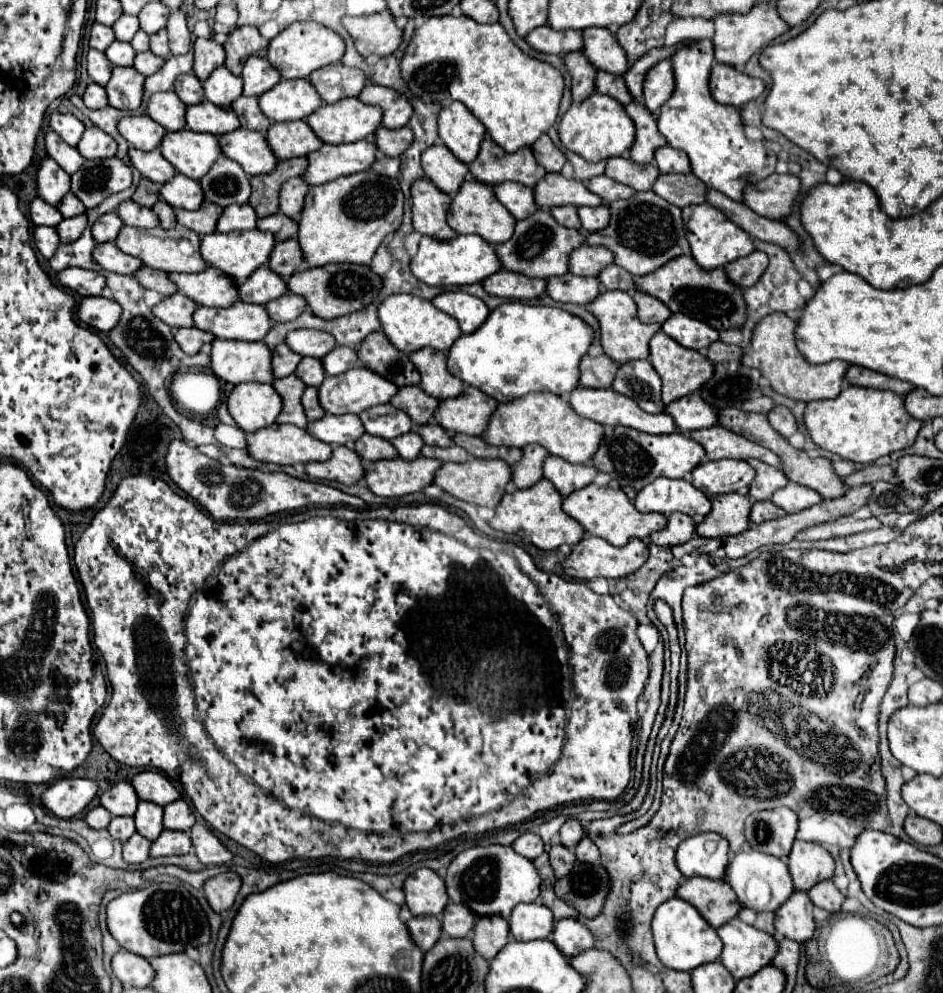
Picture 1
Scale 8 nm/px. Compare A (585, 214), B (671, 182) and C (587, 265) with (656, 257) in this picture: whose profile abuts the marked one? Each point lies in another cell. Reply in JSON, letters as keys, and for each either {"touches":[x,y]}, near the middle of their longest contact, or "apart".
{"A":{"touches":[604,226]},"B":{"touches":[665,199]},"C":{"touches":[604,247]}}

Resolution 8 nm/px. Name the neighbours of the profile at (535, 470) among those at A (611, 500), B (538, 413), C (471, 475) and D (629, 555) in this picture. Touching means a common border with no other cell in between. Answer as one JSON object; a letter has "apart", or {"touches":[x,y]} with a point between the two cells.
{"A":"apart","B":{"touches":[537,444]},"C":{"touches":[511,473]},"D":"apart"}

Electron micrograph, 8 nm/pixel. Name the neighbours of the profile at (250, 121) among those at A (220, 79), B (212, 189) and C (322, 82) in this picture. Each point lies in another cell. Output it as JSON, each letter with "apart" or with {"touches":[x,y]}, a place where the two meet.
{"A":{"touches":[235,99]},"B":"apart","C":"apart"}

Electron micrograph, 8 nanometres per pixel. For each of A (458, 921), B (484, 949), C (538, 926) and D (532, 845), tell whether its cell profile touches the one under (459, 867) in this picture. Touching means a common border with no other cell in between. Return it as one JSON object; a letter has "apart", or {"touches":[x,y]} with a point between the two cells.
{"A":{"touches":[465,906]},"B":{"touches":[494,914]},"C":{"touches":[518,904]},"D":{"touches":[520,854]}}

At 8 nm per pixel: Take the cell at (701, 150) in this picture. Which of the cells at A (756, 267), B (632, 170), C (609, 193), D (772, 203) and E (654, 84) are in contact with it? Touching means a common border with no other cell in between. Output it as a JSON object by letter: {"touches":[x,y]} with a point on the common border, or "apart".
{"A":"apart","B":"apart","C":"apart","D":{"touches":[754,181]},"E":{"touches":[673,82]}}

